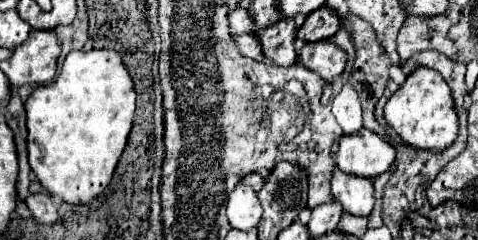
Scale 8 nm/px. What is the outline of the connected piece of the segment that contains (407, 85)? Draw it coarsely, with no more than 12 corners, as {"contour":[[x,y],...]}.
{"contour":[[416,67],[384,105],[406,143],[442,151],[458,135],[450,87]]}

